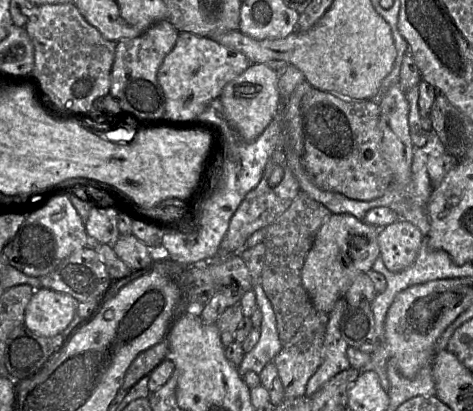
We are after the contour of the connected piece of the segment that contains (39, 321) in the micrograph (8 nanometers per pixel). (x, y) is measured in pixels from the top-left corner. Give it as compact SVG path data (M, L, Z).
M47 288L35 289L25 308L23 324L40 336L62 333L77 314L79 301Z

